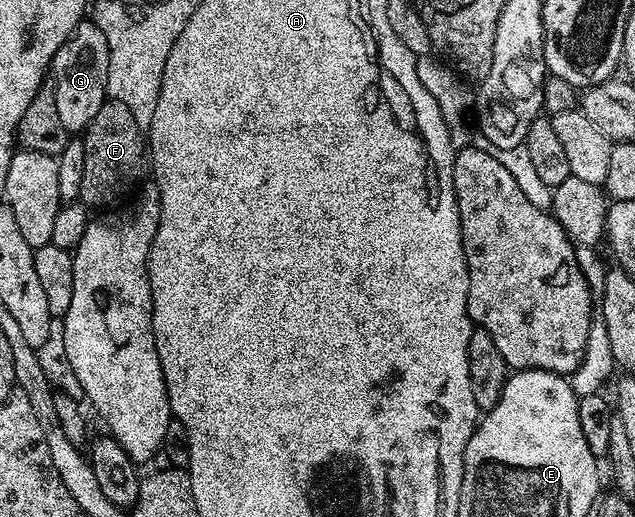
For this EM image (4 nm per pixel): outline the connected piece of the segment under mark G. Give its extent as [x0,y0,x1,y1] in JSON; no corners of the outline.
[49,18,109,134]

